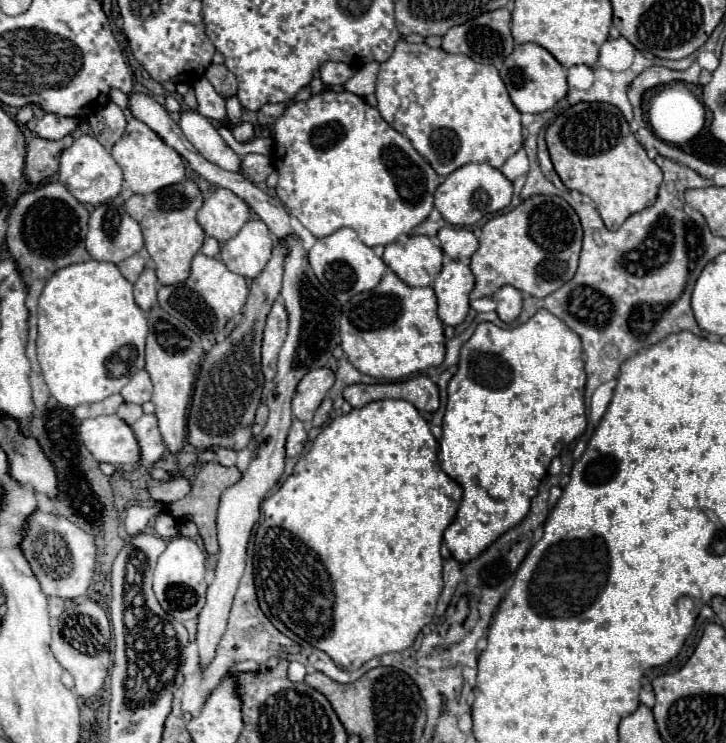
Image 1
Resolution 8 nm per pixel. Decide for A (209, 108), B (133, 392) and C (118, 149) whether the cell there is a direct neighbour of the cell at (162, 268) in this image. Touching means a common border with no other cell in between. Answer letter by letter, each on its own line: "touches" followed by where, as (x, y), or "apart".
A: apart
B: apart
C: touches (160, 188)

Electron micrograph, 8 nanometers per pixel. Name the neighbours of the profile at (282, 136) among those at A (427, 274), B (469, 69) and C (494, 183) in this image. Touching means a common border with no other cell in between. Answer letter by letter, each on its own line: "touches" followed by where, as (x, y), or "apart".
A: touches (399, 238)
B: touches (410, 142)
C: touches (434, 192)

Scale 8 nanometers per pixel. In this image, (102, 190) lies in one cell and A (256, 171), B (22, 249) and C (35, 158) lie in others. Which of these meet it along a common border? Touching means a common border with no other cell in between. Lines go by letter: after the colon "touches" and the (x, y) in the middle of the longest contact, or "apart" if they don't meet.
A: apart
B: touches (69, 192)
C: touches (60, 157)

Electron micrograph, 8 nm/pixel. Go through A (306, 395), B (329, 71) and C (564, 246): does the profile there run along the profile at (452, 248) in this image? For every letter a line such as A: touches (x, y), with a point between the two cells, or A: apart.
A: apart
B: apart
C: touches (476, 249)

